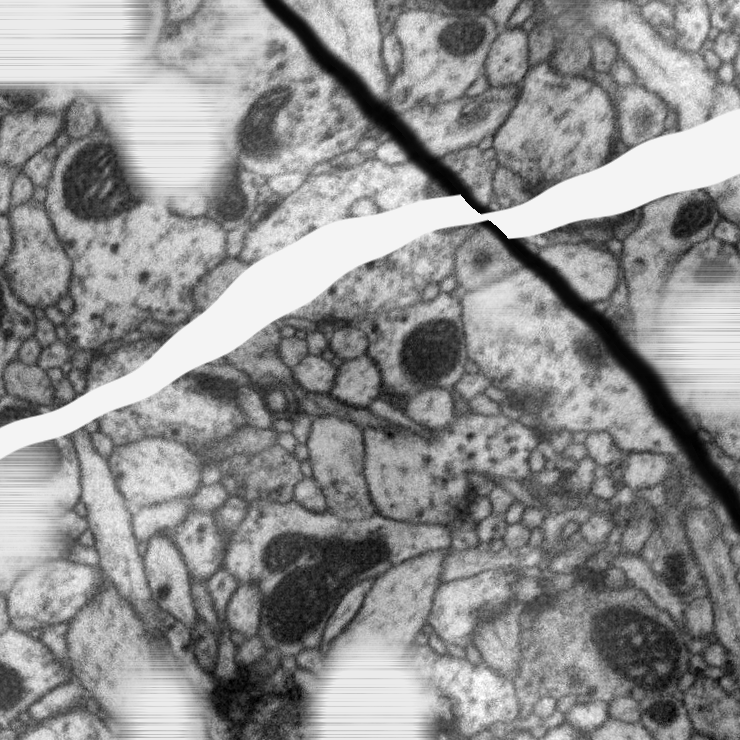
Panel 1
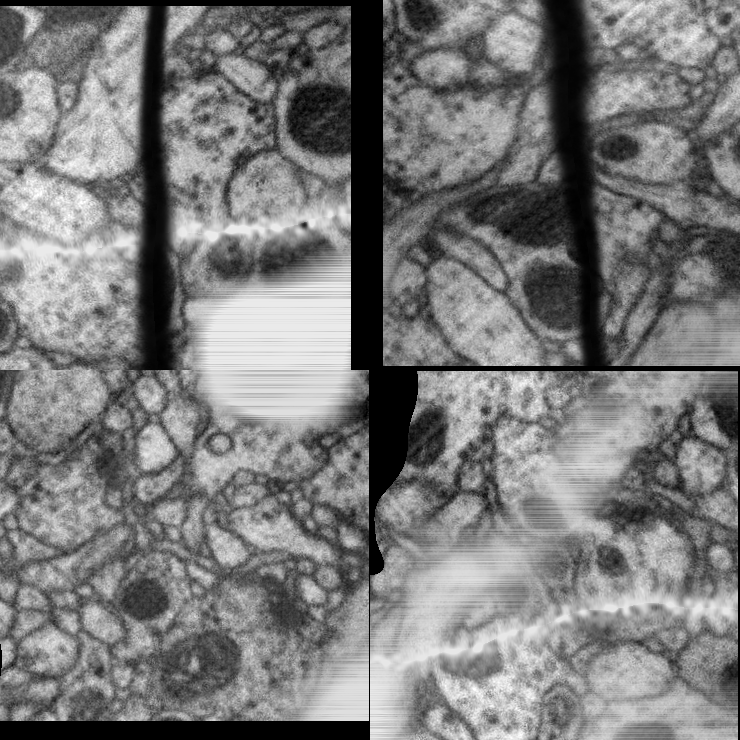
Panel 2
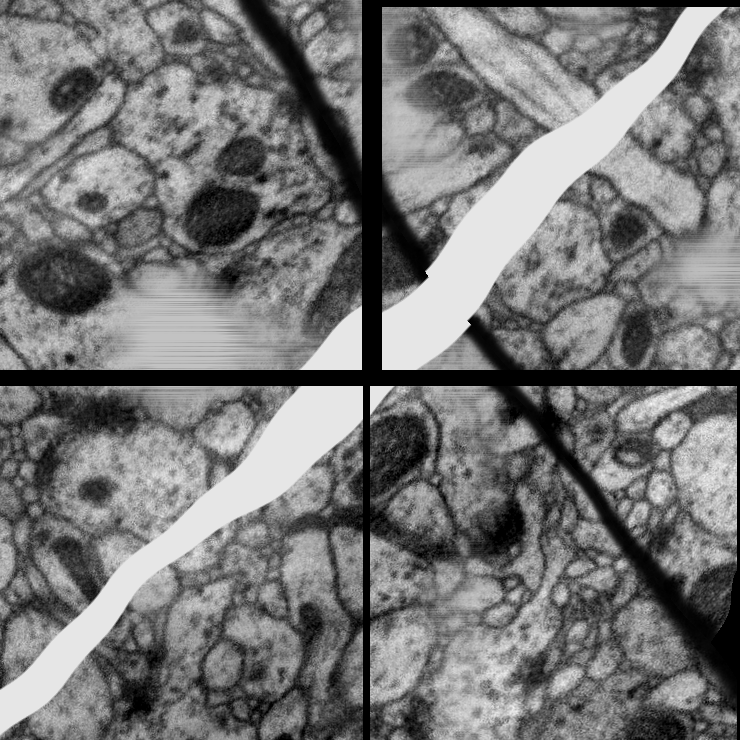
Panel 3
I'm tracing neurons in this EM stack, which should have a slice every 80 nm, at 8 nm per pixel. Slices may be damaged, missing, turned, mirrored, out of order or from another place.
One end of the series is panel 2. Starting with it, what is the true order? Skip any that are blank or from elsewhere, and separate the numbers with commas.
2, 1, 3

